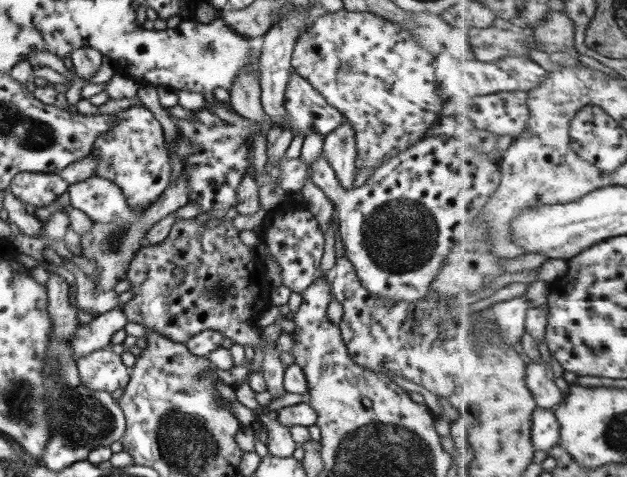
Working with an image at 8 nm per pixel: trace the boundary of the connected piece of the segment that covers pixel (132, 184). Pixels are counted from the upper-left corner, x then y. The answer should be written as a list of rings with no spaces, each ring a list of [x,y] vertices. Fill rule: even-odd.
[[[131,106],[114,113],[115,124],[100,134],[93,143],[91,155],[97,157],[98,177],[113,181],[123,191],[125,202],[131,209],[147,208],[169,186],[170,158],[160,122],[144,106]]]

